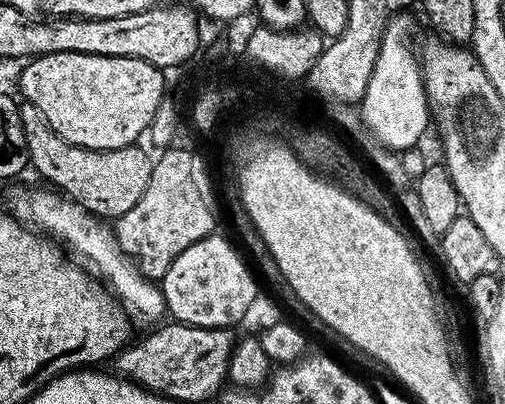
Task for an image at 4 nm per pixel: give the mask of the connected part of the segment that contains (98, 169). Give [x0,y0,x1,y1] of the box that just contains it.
[20,102,154,221]

